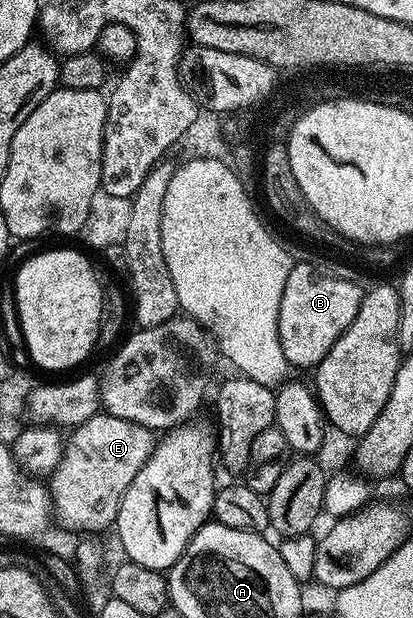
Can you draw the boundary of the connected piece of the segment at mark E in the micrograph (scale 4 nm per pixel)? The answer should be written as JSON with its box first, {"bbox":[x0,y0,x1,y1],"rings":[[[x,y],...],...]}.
{"bbox":[50,412,154,535],"rings":[[[106,412],[95,413],[86,423],[75,426],[67,434],[64,441],[62,459],[50,478],[50,505],[54,510],[54,517],[61,521],[68,529],[80,533],[76,535],[96,535],[107,527],[115,526],[116,516],[120,510],[122,499],[134,483],[134,475],[142,471],[146,459],[150,459],[154,448],[153,430],[142,427],[138,423],[130,423],[126,419],[118,419]]]}

